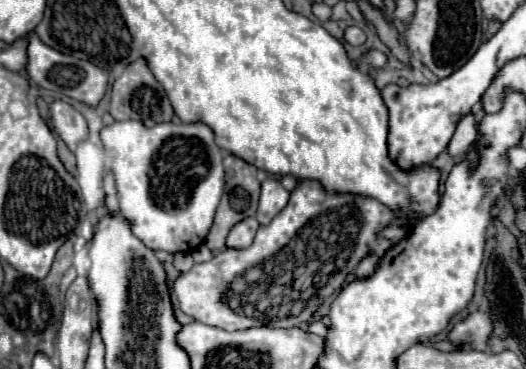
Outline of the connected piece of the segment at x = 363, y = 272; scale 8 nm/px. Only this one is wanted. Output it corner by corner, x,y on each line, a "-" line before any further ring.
369,256
357,266
357,280
367,280
379,268
379,256

